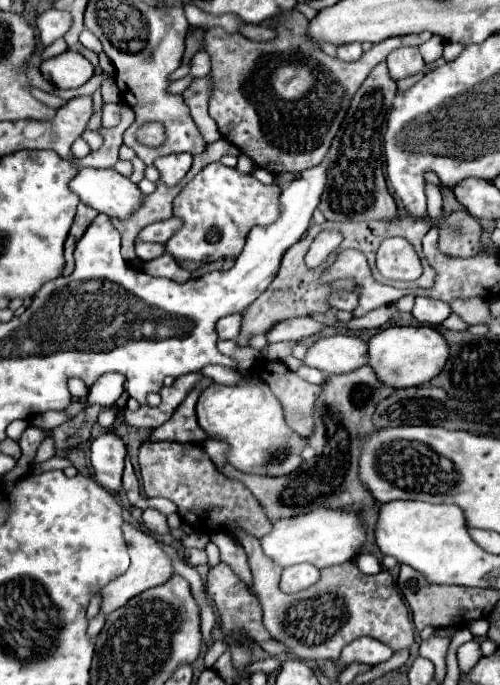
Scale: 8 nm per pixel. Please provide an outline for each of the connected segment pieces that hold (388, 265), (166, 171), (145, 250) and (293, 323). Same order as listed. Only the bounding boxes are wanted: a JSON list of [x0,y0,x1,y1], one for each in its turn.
[[378,238,422,280],[158,152,194,186],[136,242,164,262],[266,318,328,342]]

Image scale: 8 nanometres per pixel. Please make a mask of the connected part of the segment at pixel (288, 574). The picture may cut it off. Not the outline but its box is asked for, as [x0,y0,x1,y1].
[280,564,320,594]

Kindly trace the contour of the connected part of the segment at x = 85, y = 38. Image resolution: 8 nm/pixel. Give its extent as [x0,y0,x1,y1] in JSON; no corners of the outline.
[80,30,102,52]

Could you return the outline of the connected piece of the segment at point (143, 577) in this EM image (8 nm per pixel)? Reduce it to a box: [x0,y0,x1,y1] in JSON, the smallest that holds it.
[100,522,174,614]

